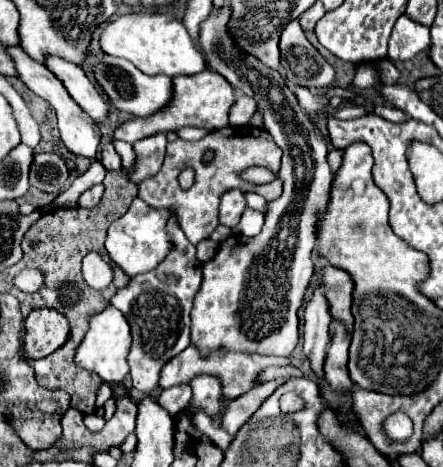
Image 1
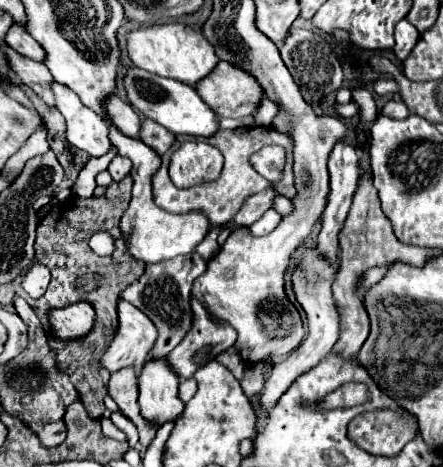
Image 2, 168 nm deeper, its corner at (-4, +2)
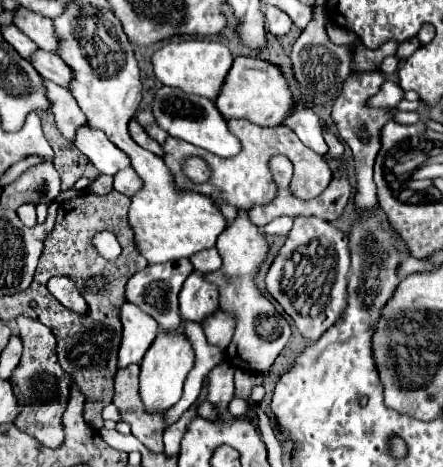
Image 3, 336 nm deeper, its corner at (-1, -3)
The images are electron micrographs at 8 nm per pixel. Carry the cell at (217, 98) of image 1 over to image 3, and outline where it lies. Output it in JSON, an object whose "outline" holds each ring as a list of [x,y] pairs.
{"outline":[[[235,57],[227,85],[223,85],[223,97],[215,103],[225,119],[247,119],[261,127],[279,127],[291,115],[295,97],[277,65],[257,57]]]}

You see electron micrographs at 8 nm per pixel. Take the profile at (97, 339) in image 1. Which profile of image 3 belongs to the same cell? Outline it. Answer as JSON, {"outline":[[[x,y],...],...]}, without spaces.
{"outline":[[[125,303],[121,307],[121,323],[123,341],[119,349],[119,367],[141,363],[147,347],[159,333],[159,325],[151,315],[147,315],[133,303]]]}

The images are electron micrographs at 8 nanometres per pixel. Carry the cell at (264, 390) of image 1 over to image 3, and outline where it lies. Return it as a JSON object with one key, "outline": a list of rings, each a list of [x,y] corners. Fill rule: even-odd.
{"outline":[[[297,217],[291,233],[287,235],[285,247],[279,251],[279,255],[273,259],[273,263],[267,271],[265,285],[267,285],[267,291],[271,293],[271,297],[293,319],[293,323],[297,325],[301,335],[305,335],[307,341],[315,341],[315,337],[319,337],[319,333],[323,333],[323,329],[329,329],[335,323],[335,317],[339,317],[339,313],[343,313],[343,305],[347,299],[347,273],[349,273],[347,235],[343,231],[339,231],[337,227],[333,227],[331,223],[319,221],[317,217]],[[311,239],[317,239],[315,249],[303,249],[305,245],[309,245]]]}

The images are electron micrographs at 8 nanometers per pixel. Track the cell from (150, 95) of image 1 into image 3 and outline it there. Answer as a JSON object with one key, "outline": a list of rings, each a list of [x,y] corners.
{"outline":[[[161,87],[155,93],[151,109],[153,109],[157,123],[173,137],[193,143],[195,147],[211,151],[219,157],[235,157],[241,151],[241,141],[229,131],[227,119],[219,113],[217,105],[213,101],[207,101],[205,97],[189,95],[179,89],[171,89],[171,87]]]}

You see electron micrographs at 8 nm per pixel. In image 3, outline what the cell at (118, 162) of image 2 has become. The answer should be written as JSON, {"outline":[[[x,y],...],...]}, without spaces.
{"outline":[[[123,169],[123,173],[115,175],[113,189],[117,189],[119,193],[123,193],[127,197],[133,197],[141,187],[143,187],[143,181],[133,169]]]}

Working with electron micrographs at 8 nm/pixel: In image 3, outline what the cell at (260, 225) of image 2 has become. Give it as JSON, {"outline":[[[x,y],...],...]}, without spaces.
{"outline":[[[279,217],[279,219],[271,221],[269,225],[265,225],[265,235],[287,235],[291,225],[293,225],[293,221],[289,217]]]}

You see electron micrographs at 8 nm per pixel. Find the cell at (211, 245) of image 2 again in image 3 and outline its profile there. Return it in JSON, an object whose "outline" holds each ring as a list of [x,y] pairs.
{"outline":[[[215,247],[196,253],[190,258],[190,261],[193,264],[194,269],[200,273],[216,271],[222,265],[222,259]]]}

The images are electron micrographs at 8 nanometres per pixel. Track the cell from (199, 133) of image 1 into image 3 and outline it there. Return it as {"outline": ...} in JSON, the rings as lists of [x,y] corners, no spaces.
{"outline":[[[311,108],[292,114],[283,122],[301,139],[302,143],[320,155],[326,155],[328,146],[324,140],[320,118]]]}

